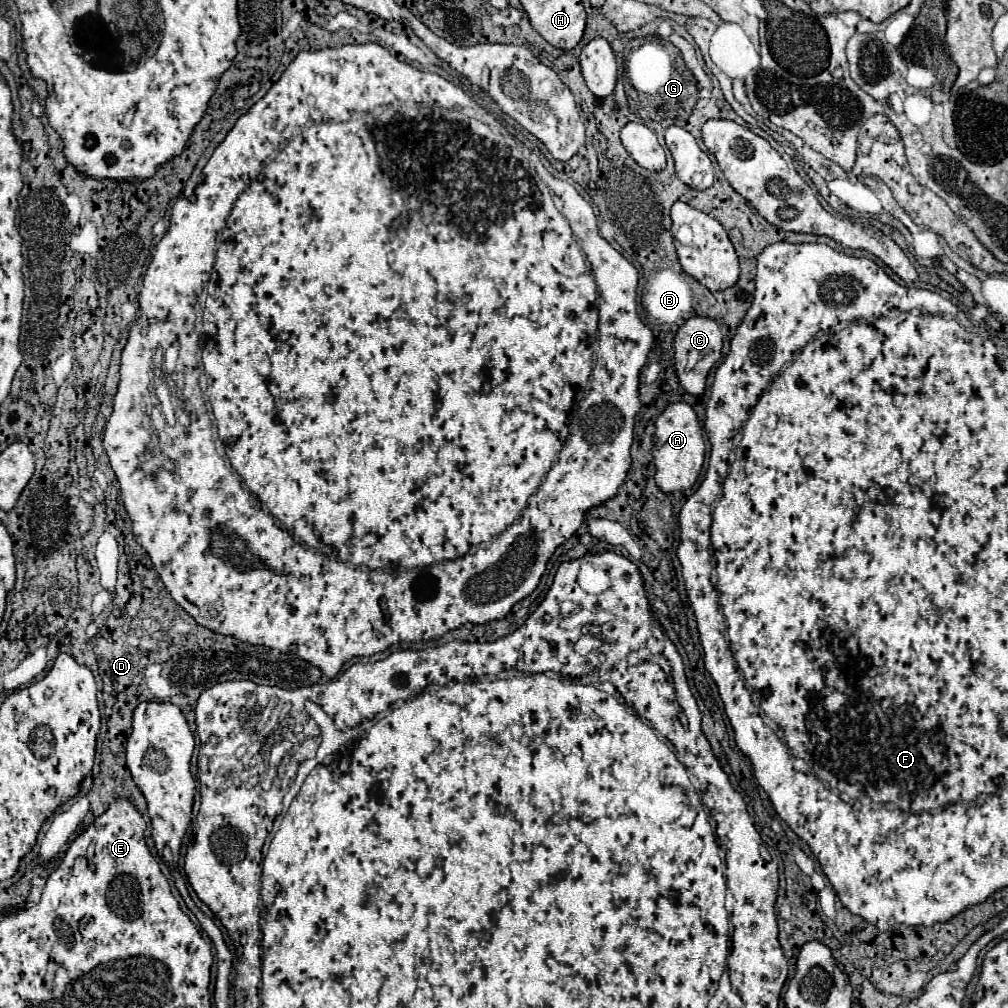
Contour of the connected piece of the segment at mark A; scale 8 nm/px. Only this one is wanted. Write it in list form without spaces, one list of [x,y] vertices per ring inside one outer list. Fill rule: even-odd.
[[[673,403],[669,405],[655,421],[655,447],[653,447],[653,459],[655,459],[655,483],[663,493],[675,493],[683,489],[691,489],[703,469],[707,443],[703,437],[703,429],[699,425],[699,419],[691,405],[687,403]]]

